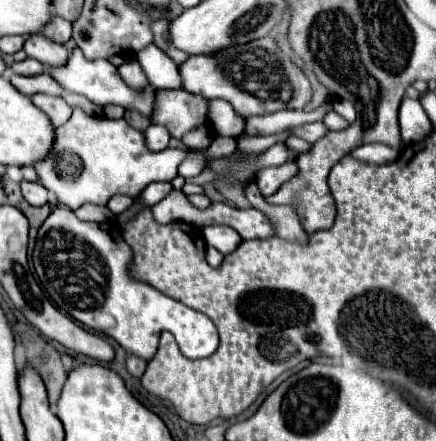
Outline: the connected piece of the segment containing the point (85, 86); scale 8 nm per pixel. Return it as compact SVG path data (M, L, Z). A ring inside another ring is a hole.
M73 48L69 52L69 58L67 58L67 64L65 66L59 66L59 68L47 68L47 72L63 86L63 90L67 92L75 92L75 94L81 94L85 98L89 98L93 104L97 106L105 106L105 104L119 104L127 110L135 110L143 116L151 116L151 110L153 110L153 96L155 92L151 88L143 90L143 92L135 92L131 90L119 76L117 72L117 66L113 66L109 60L87 60L83 56L83 52L79 48Z

